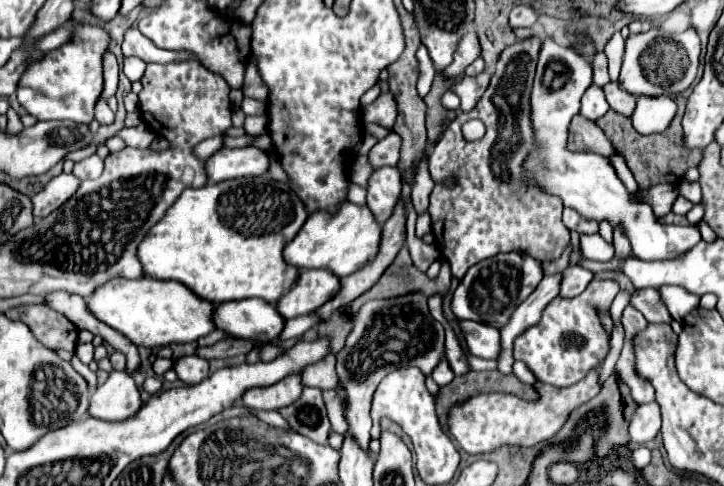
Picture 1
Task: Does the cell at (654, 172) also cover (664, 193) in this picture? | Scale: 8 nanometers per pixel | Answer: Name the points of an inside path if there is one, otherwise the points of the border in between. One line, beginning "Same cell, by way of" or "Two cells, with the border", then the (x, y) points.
Two cells, with the border (640, 189), (648, 188), (652, 185), (666, 184), (672, 181)

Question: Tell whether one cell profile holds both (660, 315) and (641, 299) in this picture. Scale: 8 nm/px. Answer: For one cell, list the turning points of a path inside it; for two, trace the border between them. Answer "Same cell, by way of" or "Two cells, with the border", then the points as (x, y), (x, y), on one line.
Same cell, by way of (654, 316)

